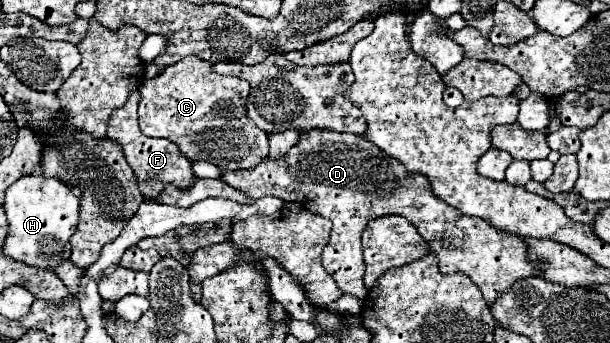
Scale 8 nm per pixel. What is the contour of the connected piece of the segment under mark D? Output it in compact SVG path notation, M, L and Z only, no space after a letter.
M333 130L305 132L305 136L301 136L299 142L281 160L267 158L265 162L257 164L257 168L249 168L249 170L237 170L237 172L223 170L221 180L225 180L225 184L231 184L233 188L245 192L245 196L249 196L251 200L257 200L263 196L275 196L275 198L281 198L283 202L297 202L305 210L311 210L317 216L329 218L333 222L333 232L331 232L331 240L329 240L327 248L323 250L323 268L335 278L337 286L343 292L353 294L357 298L367 296L367 288L363 286L365 264L363 264L363 254L361 254L361 234L369 220L387 216L387 214L397 214L397 216L409 218L419 228L419 234L423 238L427 238L431 252L437 254L439 270L443 274L461 272L461 274L469 276L483 292L483 298L487 300L487 304L491 304L501 292L509 290L513 282L517 282L521 278L543 274L541 266L527 258L527 244L519 236L501 232L485 220L461 214L457 208L449 206L445 200L441 200L433 194L431 184L425 176L421 176L419 172L409 172L403 164L399 164L399 160L385 156L385 152L381 152L381 148L377 148L373 142L369 142L357 134L345 134L345 132L337 134Z

